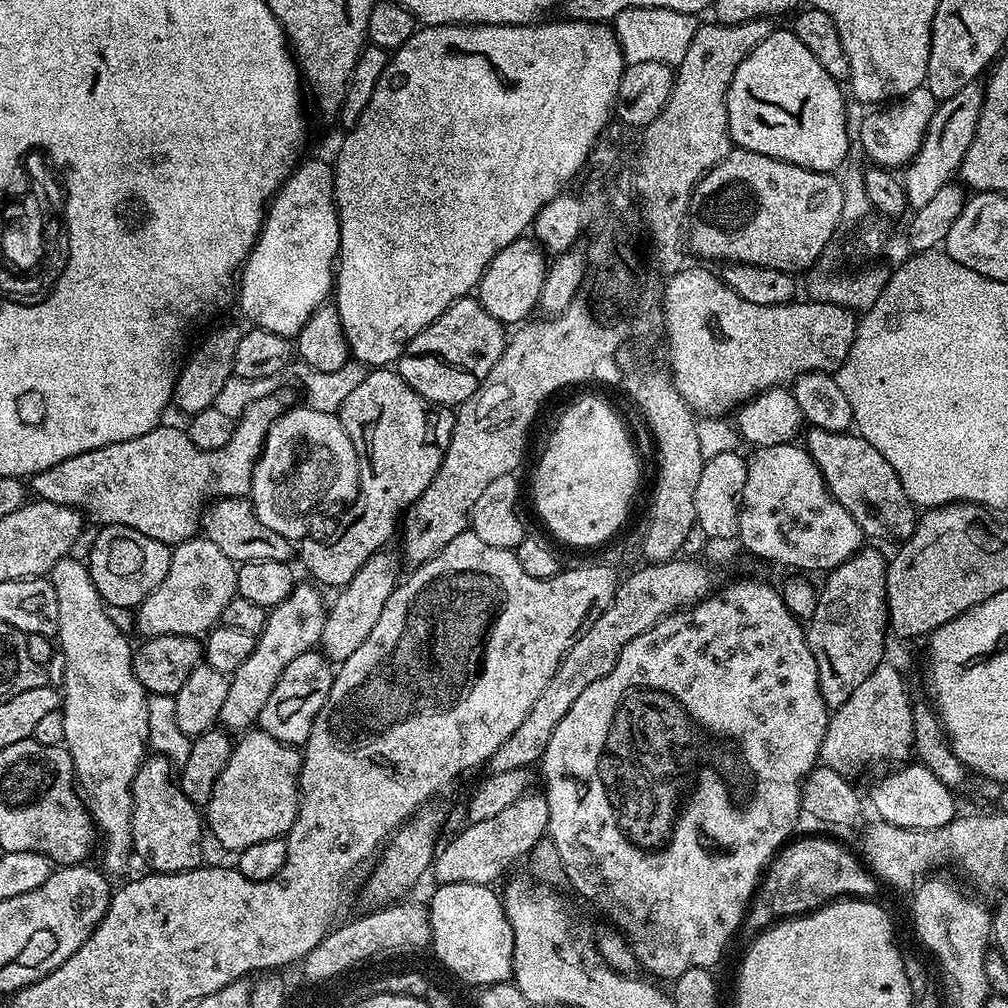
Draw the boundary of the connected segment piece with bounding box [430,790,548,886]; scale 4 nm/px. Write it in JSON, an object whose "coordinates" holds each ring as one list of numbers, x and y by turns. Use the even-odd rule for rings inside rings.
{"coordinates":[[529,791,520,796,518,802,510,802,506,810,494,814,494,818,464,826,445,848,443,845,437,851,430,869,431,875,436,875,440,884,470,882,495,885,495,880,514,860,519,856,527,857,545,839,547,831,548,799,544,797,543,791]]}

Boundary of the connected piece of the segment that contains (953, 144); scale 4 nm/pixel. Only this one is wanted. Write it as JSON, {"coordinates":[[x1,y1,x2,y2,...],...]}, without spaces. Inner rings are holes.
{"coordinates":[[979,83,962,86,954,98,946,98,937,103,934,118,930,118,930,126,926,126,922,146,902,172,904,195,913,209,926,206,926,202,930,202,930,198,934,198,934,194,938,194,938,190,942,190,942,186,949,184,959,173,962,158,966,158,966,150,970,150,970,142,974,142,976,137,983,105,984,90]]}

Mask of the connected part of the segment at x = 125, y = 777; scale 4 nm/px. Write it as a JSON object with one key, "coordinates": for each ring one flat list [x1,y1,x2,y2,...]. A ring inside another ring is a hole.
{"coordinates":[[65,558,57,562,52,567,50,579,57,594,59,605,58,628,55,639,60,640,59,655,65,660,65,676,62,681,62,711,65,718,65,738,63,747,67,748,72,765,74,766,74,774,76,775,76,790,80,794,80,800,84,803,84,809,90,814,92,823,95,824,98,833,99,843,104,844,104,864,102,868,105,873,120,872,128,864,128,856,133,855,132,851,132,783,134,782,134,774,138,774,140,764,144,761,146,753,149,751,148,742,148,698,149,693,144,691,143,686,138,682,138,678,132,669,132,653,133,645,128,645,128,640,124,637,124,632,108,617,109,609,106,607,103,598,98,594,98,590,94,586,94,578,90,574,87,563,83,559,72,560,73,558]]}

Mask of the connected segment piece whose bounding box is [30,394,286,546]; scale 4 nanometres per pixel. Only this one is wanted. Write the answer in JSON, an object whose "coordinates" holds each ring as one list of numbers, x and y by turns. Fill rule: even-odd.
{"coordinates":[[275,394,254,401,236,420,234,438,230,438,230,442,226,442,222,450,200,452,194,446,194,442,190,442,183,427,157,426,138,438,130,438,126,442,114,442,110,446,102,446,86,454,74,454,74,458,66,458,66,462,58,462,58,466,50,466,50,470,42,470,31,477,31,491,33,488,36,491,33,493,46,502,58,502,58,506,79,508,85,517,93,516,94,519,101,520,99,522,101,525,121,524,163,544,169,546,181,544,197,535,210,498,226,496,244,498,251,493,254,466,264,449,266,434,272,423,286,408,286,404,283,404,279,398,280,396]]}

